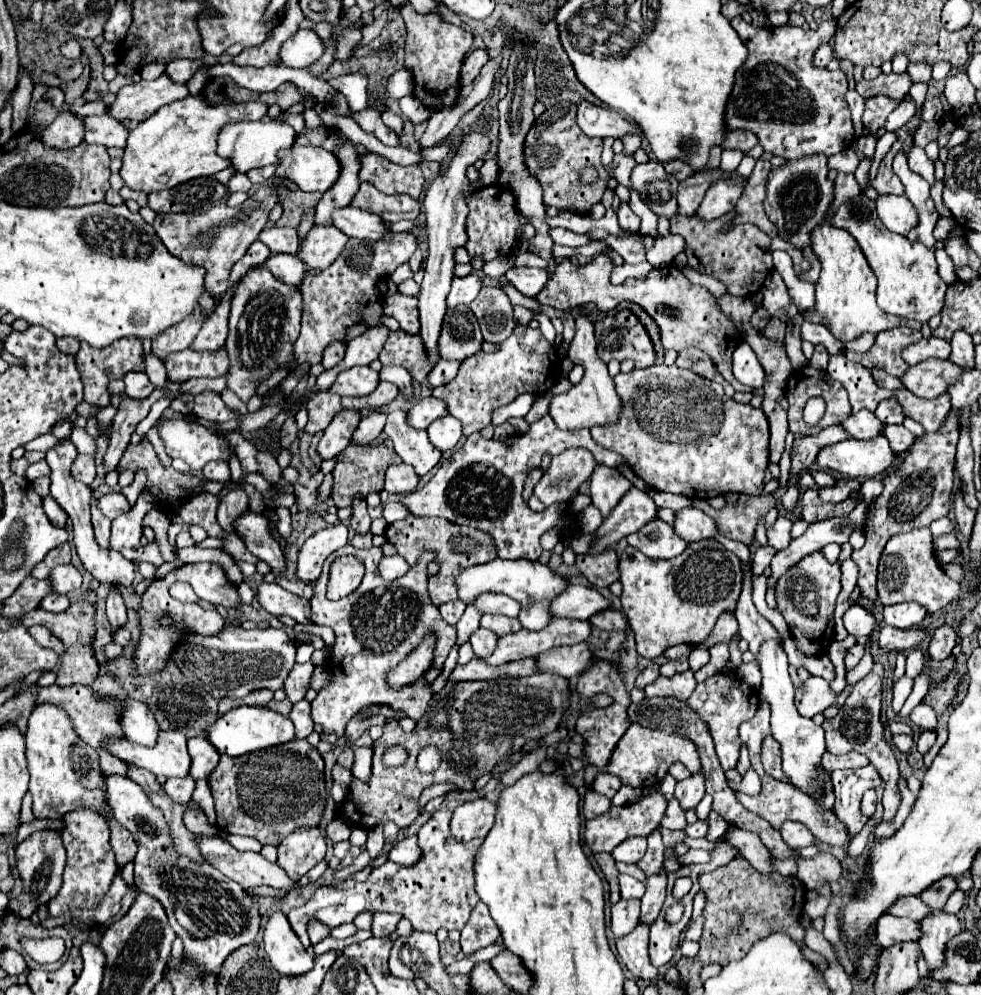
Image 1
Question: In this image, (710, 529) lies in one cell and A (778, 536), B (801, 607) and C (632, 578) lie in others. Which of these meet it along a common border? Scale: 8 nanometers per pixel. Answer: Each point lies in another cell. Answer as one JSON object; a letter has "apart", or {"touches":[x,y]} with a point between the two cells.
{"A":"apart","B":"apart","C":{"touches":[700,539]}}

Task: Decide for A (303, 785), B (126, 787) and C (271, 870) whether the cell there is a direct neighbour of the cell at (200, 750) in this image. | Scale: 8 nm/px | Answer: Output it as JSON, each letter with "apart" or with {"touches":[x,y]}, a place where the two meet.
{"A":{"touches":[215,767]},"B":"apart","C":"apart"}

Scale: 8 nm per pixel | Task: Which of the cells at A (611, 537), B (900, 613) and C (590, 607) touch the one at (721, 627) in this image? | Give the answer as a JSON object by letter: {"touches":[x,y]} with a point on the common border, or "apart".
{"A":"apart","B":"apart","C":"apart"}

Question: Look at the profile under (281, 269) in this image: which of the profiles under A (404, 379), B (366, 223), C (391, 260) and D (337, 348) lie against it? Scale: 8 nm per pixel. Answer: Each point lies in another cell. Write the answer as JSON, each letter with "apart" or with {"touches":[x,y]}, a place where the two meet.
{"A":"apart","B":"apart","C":{"touches":[304,278]},"D":"apart"}

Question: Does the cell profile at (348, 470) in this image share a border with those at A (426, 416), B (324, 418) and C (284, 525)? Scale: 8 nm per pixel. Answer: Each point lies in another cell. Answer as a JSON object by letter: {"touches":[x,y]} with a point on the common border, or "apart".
{"A":"apart","B":"apart","C":"apart"}

